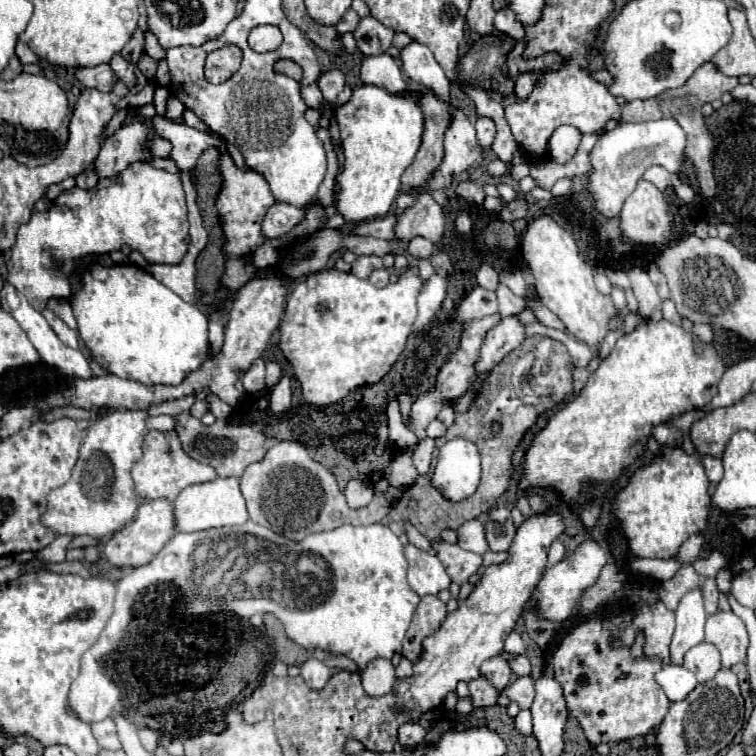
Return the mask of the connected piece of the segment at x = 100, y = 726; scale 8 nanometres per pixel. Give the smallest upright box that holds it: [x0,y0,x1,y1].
[91,717,121,749]

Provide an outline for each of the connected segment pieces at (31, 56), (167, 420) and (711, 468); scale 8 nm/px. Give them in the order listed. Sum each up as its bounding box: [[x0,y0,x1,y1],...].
[[15,41,39,63],[147,415,177,431],[703,457,723,483]]

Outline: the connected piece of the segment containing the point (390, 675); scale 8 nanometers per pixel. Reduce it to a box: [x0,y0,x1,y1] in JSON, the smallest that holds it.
[361,659,397,697]

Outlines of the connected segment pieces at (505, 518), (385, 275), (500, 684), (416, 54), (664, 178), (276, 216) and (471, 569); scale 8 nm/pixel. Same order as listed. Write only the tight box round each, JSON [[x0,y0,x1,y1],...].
[[485,507,515,551],[369,269,389,287],[479,657,511,689],[401,41,451,103],[643,165,671,191],[263,203,309,239],[433,541,483,585]]

